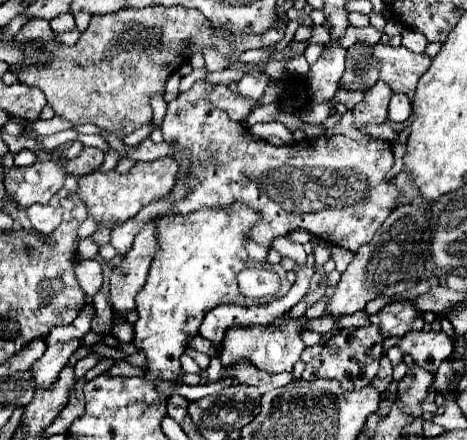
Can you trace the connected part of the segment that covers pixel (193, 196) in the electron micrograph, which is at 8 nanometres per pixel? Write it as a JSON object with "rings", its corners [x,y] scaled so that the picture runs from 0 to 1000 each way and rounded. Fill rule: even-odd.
{"rings":[[[422,184],[405,207],[388,211],[362,234],[358,261],[349,270],[345,298],[353,325],[379,334],[379,352],[370,352],[370,361],[383,370],[379,407],[400,398],[405,420],[405,439],[375,457],[370,470],[349,489],[405,489],[426,470],[478,475],[499,461],[525,461],[559,493],[537,520],[537,543],[563,557],[572,570],[580,566],[580,548],[589,539],[615,534],[632,520],[657,520],[666,534],[756,575],[764,575],[773,552],[790,552],[790,543],[799,543],[803,525],[833,493],[854,448],[854,430],[837,411],[824,411],[824,398],[842,375],[842,348],[829,320],[794,316],[790,330],[773,330],[747,311],[717,307],[700,316],[649,316],[632,330],[589,334],[542,311],[525,280],[495,275],[482,252],[456,243],[443,225],[448,202],[448,189]]]}

